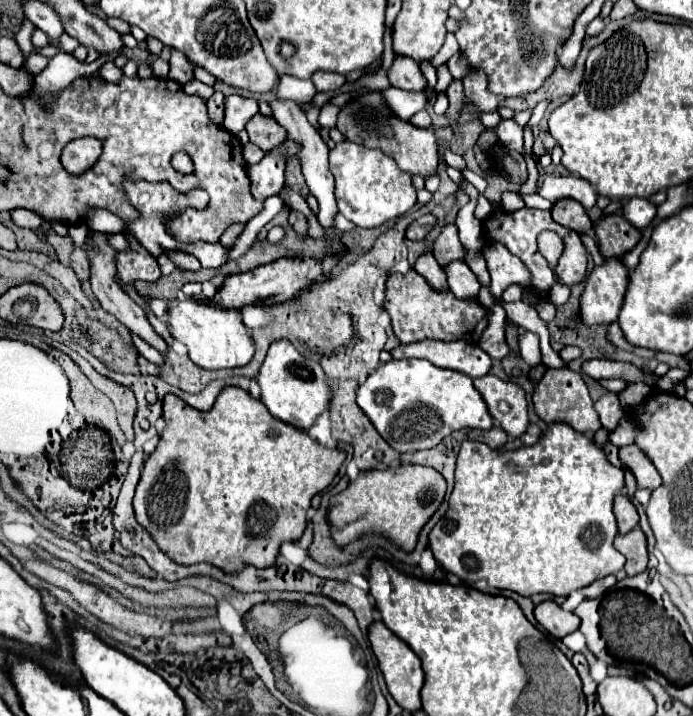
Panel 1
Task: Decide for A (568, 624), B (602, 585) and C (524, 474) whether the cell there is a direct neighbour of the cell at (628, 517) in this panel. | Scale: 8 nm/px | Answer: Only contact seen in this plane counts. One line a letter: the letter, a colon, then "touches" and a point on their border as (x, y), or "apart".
A: apart
B: apart
C: touches (614, 513)

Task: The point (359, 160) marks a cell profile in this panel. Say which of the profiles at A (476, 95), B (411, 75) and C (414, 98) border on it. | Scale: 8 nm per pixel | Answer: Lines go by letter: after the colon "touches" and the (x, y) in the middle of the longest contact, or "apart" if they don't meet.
A: apart
B: apart
C: apart

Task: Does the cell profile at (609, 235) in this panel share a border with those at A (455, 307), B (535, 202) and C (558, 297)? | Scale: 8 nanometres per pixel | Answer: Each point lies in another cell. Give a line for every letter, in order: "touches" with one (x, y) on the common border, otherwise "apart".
A: apart
B: apart
C: apart

